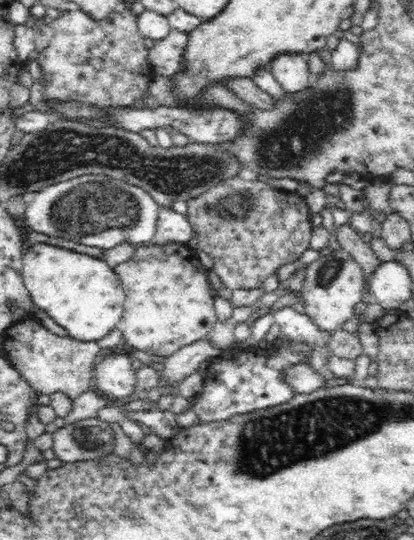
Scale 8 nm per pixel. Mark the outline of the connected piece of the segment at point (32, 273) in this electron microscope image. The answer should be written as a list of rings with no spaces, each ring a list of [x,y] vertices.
[[[38,242],[25,247],[22,262],[23,283],[31,296],[32,302],[48,317],[62,326],[72,339],[79,340],[82,343],[96,343],[97,340],[102,340],[110,330],[114,330],[116,324],[120,322],[120,318],[124,314],[126,294],[122,290],[118,276],[114,274],[114,270],[103,259]]]

